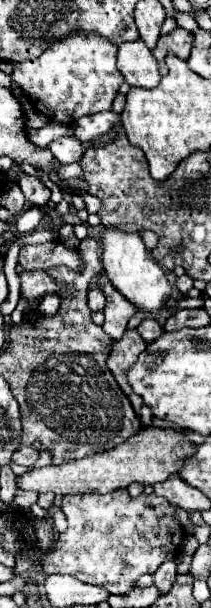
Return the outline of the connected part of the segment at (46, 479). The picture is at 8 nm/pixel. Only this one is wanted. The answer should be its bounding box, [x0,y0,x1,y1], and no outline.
[17,427,195,493]

